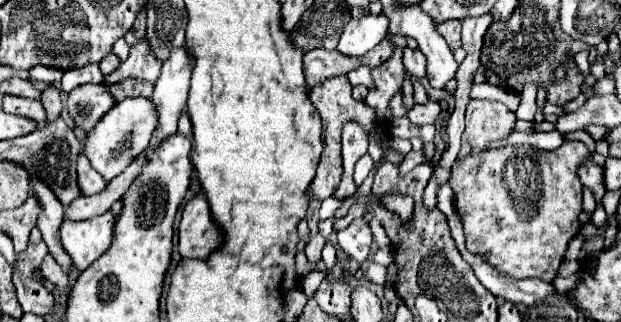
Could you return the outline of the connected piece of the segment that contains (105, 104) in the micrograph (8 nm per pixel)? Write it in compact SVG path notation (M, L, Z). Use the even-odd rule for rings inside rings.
M80 85L68 95L68 115L78 129L84 133L92 131L100 117L104 117L114 107L114 97L108 93L106 85Z

